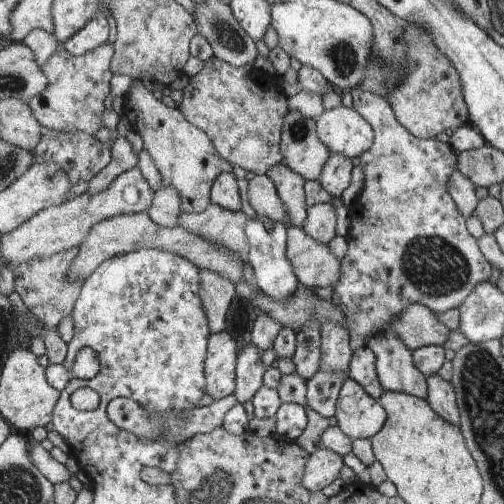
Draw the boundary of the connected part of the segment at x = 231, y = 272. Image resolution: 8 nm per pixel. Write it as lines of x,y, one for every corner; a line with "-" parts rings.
147,211
120,214
92,226
88,238
78,246
78,254
70,264
70,272
66,272
66,278
68,278
68,282
85,281
105,260
142,248
160,248
160,250
176,252
178,256
184,256
190,262
194,262
198,268
214,271
234,284
246,282
243,271
249,263
248,260
244,261
242,258
238,258
238,254
230,252
228,248
220,248
218,244
204,240
198,234
188,232
182,226
160,226
148,216

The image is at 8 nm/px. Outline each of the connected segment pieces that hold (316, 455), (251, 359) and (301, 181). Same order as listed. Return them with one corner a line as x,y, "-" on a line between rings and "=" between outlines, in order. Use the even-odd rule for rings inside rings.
320,446
308,458
306,470
302,475
302,484
310,492
322,491
323,488
340,478
340,471
344,465
343,458
332,450
=
250,344
237,358
237,390
234,391
234,396
238,398
240,404
250,402
264,386
262,384
264,366
260,362
258,352
260,350
254,344
=
283,162
267,172
268,178
274,182
278,196
286,208
288,226
302,227
307,217
307,204
304,192
306,178
288,168

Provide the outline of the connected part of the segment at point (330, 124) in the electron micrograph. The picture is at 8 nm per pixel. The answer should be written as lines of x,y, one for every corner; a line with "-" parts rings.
340,105
326,109
315,122
318,138
326,144
330,153
356,158
374,142
372,126
354,108

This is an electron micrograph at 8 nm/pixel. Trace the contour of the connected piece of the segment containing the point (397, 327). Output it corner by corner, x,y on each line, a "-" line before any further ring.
418,303
406,306
406,310
385,327
392,328
412,351
426,345
443,346
450,334
448,326
438,320
438,314

